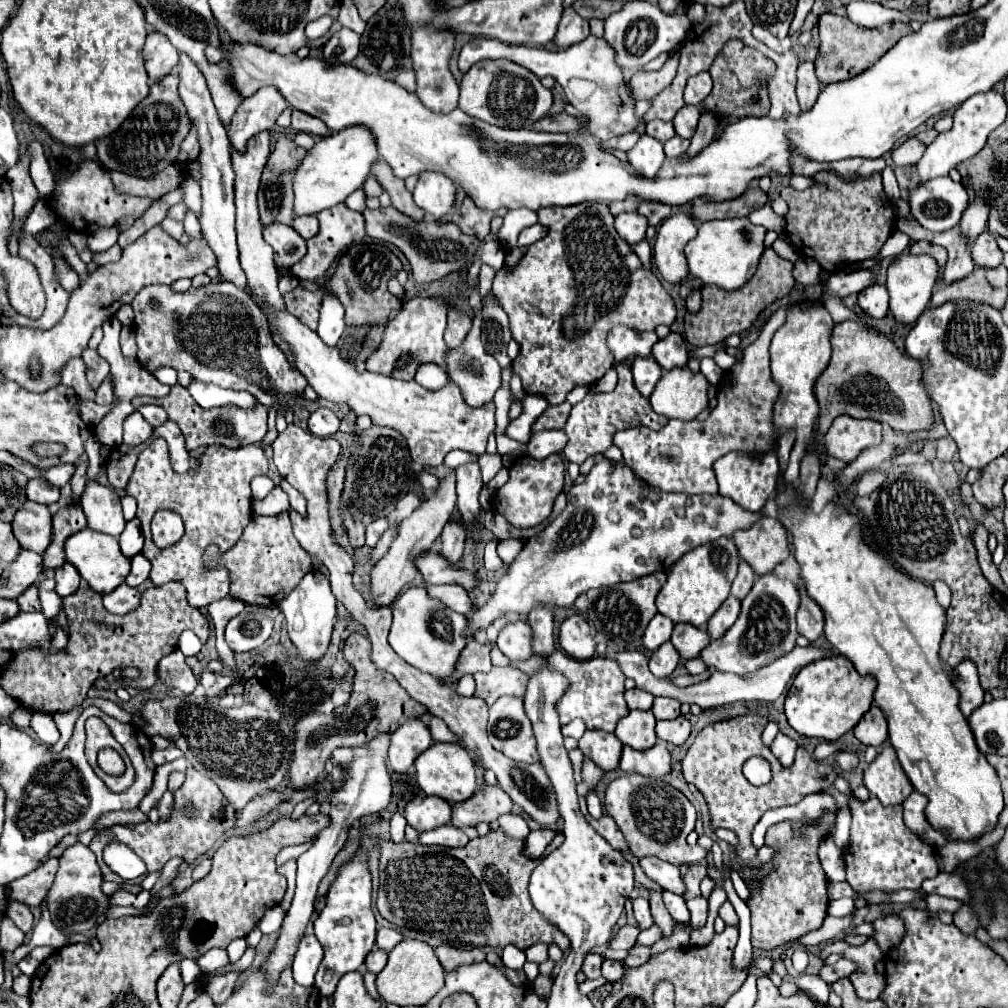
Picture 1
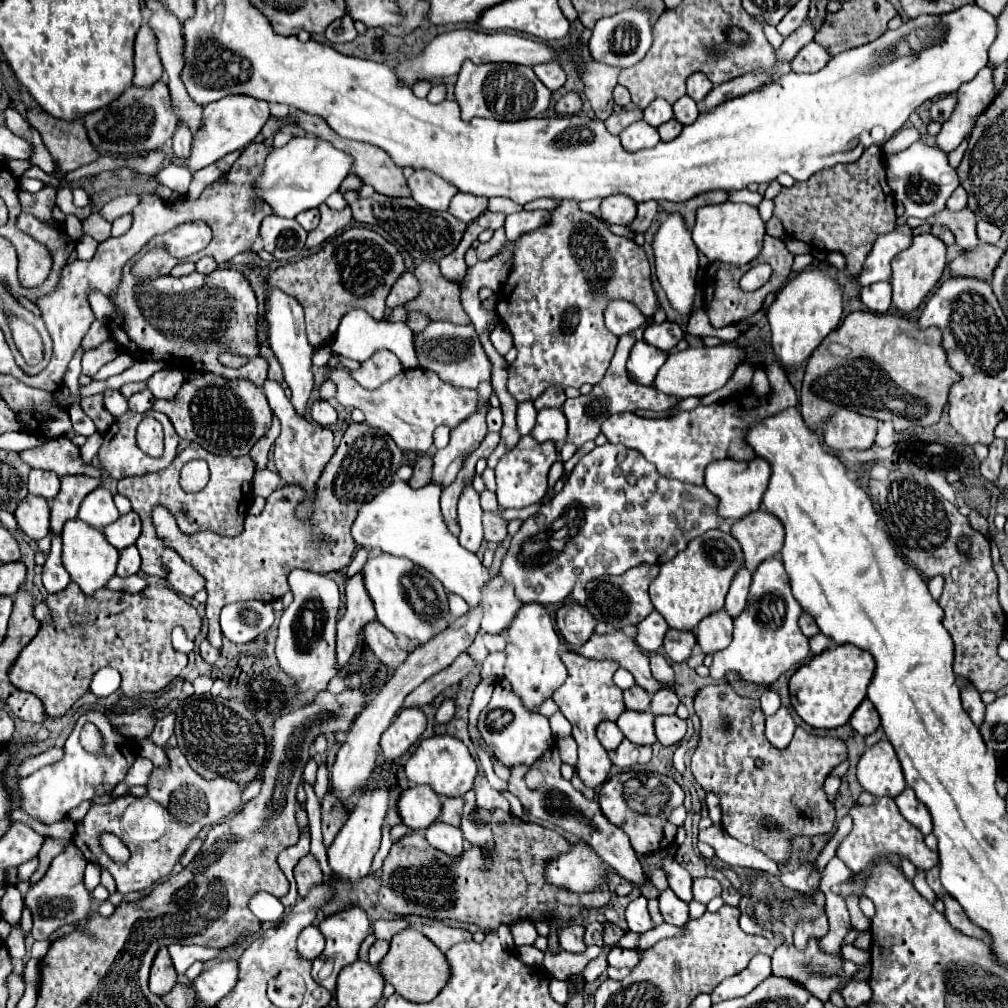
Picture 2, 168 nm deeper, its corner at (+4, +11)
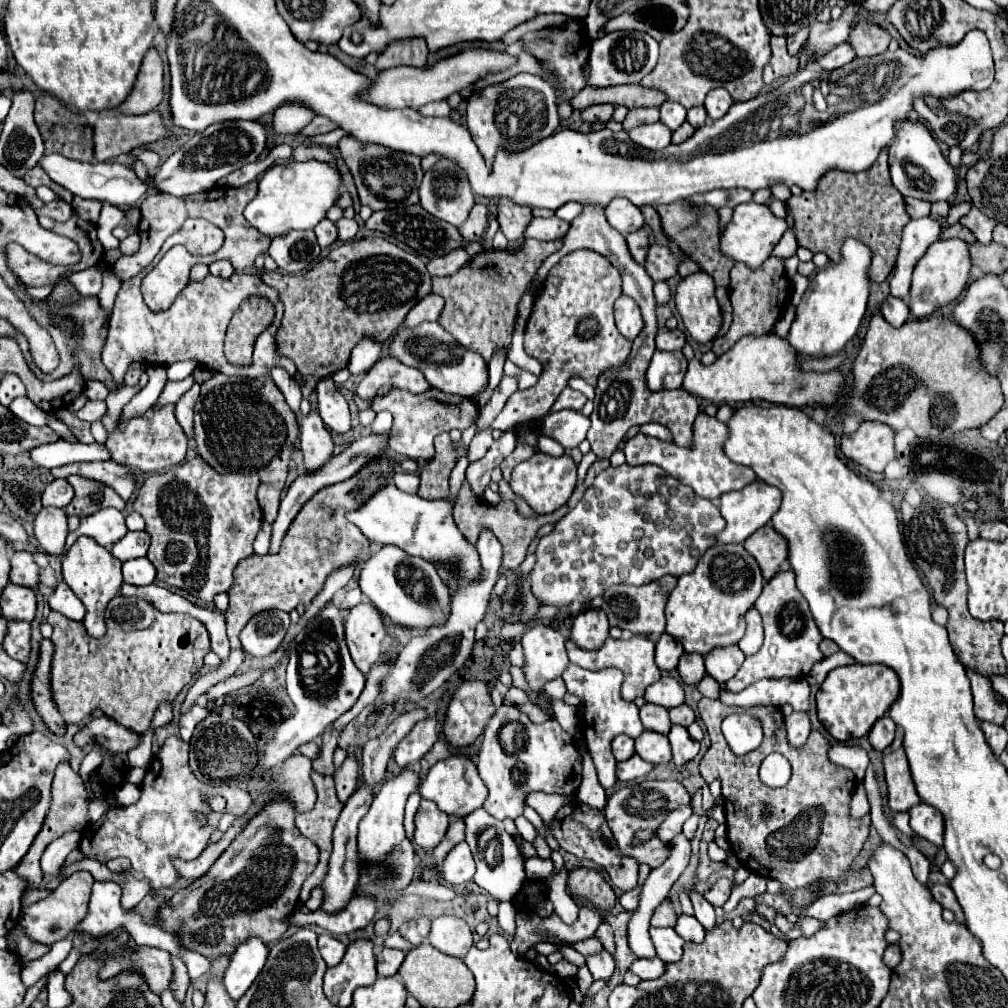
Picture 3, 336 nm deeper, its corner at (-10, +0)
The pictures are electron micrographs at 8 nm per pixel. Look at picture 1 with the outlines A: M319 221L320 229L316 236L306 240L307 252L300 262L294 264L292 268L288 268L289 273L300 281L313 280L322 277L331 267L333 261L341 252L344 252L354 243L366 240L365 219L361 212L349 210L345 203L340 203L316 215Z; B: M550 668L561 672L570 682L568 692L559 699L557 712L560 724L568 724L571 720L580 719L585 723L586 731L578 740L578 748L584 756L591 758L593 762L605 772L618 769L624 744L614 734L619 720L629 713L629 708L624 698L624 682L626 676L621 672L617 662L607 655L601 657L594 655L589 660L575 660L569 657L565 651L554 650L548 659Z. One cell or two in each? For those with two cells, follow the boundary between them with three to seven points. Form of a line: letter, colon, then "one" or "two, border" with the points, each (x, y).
A: one
B: two, border (586, 731), (600, 729), (613, 733)

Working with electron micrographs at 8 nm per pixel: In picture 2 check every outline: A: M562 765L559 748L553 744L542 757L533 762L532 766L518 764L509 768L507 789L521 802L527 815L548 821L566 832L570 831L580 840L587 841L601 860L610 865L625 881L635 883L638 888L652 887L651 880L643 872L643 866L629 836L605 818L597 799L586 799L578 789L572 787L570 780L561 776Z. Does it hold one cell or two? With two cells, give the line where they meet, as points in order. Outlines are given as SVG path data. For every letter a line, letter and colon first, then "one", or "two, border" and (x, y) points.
A: one

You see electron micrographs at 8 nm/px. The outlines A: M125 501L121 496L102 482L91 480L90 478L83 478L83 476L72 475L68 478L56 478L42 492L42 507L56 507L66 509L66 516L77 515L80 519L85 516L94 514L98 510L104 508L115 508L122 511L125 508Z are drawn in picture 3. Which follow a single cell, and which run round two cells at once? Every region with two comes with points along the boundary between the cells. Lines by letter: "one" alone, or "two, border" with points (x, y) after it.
A: two, border (66, 478), (66, 481), (73, 489), (73, 497), (65, 506), (66, 508)

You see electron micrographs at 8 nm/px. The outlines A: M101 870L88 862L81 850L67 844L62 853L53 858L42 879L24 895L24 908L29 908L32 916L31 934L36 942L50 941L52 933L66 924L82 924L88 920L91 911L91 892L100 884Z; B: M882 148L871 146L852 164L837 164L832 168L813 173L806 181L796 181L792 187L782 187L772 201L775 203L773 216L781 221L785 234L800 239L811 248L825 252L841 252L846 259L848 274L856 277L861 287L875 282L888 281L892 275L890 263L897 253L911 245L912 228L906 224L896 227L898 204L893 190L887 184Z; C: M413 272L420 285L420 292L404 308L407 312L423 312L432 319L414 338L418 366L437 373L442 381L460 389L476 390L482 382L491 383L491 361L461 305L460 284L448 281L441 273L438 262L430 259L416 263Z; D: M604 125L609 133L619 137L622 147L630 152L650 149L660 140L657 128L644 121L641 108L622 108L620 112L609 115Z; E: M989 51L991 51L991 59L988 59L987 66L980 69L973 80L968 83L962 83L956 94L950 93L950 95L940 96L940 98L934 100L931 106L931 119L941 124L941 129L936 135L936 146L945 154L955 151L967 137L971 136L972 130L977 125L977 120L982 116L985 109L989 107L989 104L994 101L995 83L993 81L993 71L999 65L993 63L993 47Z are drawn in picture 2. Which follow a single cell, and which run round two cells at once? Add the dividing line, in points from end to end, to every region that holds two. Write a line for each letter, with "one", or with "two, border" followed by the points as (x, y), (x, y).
A: two, border (88, 862), (85, 865), (81, 879), (84, 886), (90, 892)
B: two, border (896, 229), (884, 232), (873, 242), (872, 249), (864, 258), (856, 276)
C: two, border (432, 321), (442, 319), (461, 324), (470, 322)
D: two, border (643, 120), (639, 119), (630, 123), (618, 136)
E: two, border (956, 94), (956, 103), (942, 124)

